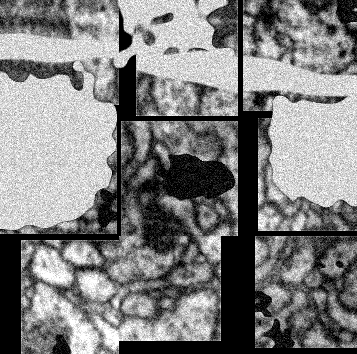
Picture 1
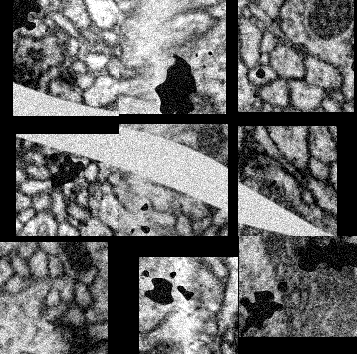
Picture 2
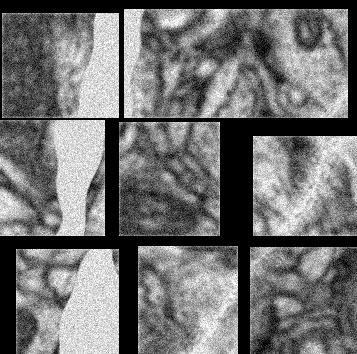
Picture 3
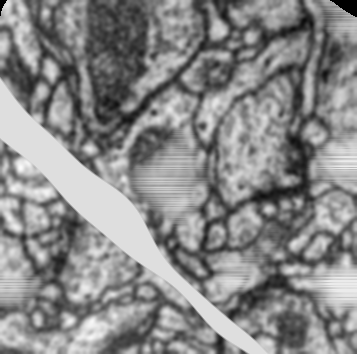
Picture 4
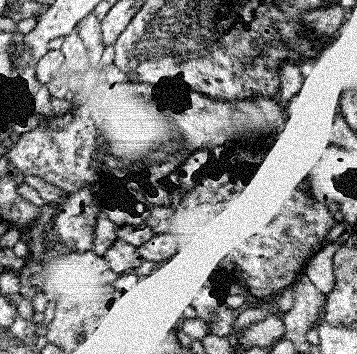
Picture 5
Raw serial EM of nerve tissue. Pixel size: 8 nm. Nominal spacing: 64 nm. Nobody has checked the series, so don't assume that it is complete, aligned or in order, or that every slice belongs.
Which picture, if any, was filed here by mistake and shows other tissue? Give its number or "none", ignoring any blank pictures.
none

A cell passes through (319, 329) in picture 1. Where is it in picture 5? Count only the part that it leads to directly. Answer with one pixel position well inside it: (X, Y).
(0, 313)

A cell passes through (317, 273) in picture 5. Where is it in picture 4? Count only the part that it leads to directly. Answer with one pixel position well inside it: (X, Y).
(313, 132)

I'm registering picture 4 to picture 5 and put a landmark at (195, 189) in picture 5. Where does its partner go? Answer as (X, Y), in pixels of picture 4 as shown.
(218, 154)

